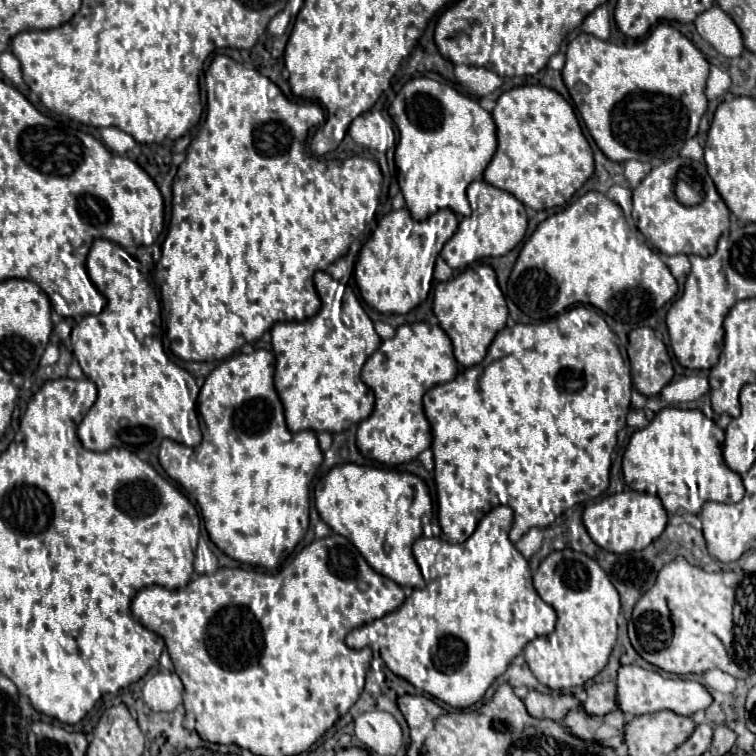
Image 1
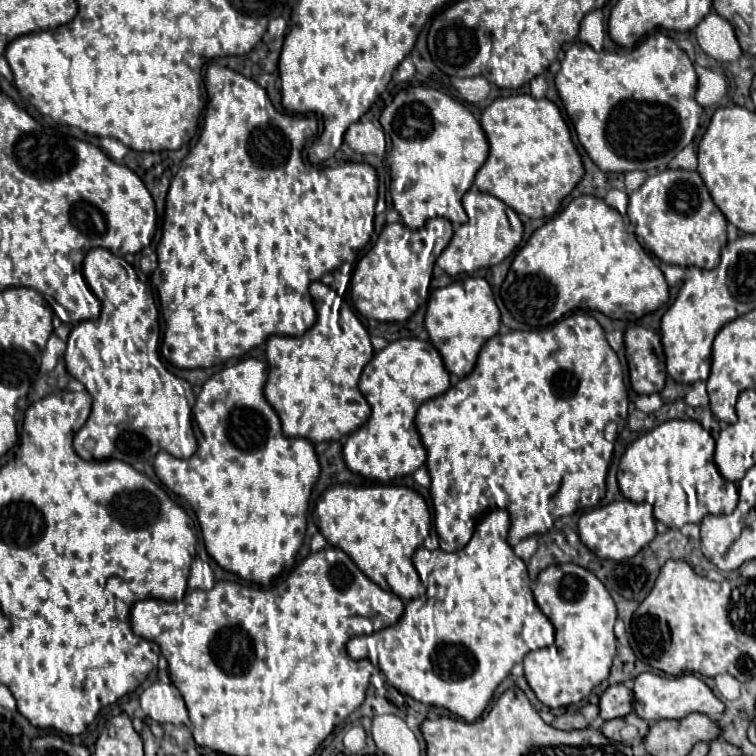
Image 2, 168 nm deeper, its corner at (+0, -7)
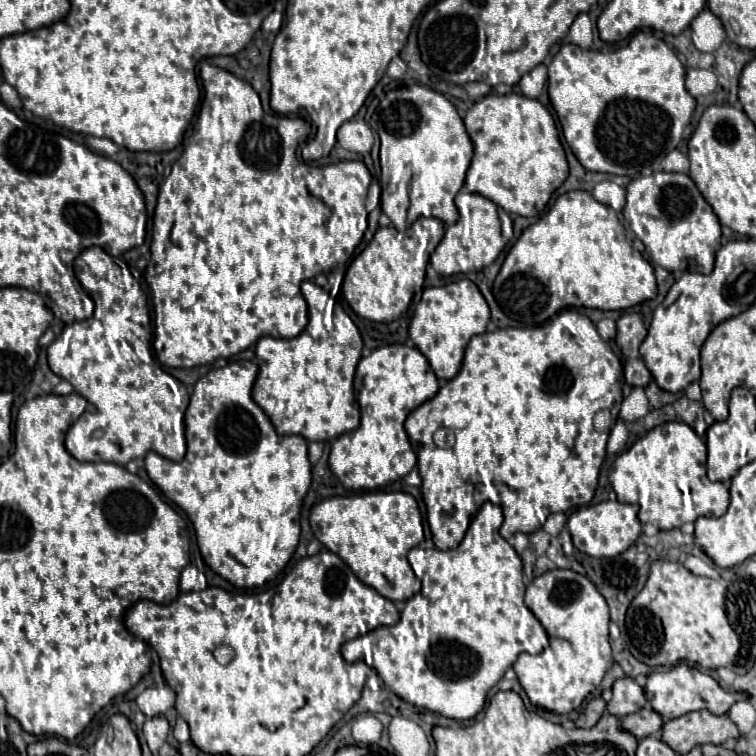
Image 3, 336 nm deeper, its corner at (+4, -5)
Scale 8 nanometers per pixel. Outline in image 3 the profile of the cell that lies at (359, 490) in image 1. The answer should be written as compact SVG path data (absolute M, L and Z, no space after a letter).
M364 491L354 495L336 495L322 499L316 503L310 511L310 527L316 535L316 539L326 545L332 553L336 553L342 561L348 563L348 567L354 571L354 575L374 587L380 595L384 595L390 601L406 601L414 595L414 583L416 575L406 559L408 551L416 547L424 539L422 531L422 515L418 509L418 503L410 493L402 491Z

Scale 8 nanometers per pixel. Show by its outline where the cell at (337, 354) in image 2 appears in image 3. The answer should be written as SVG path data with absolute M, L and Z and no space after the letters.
M304 281L302 291L308 303L308 327L294 339L262 337L258 341L256 359L260 373L254 383L252 397L270 417L278 435L302 435L308 441L330 441L356 429L360 423L360 407L354 395L353 380L354 369L362 357L362 337L337 299L330 297L314 281Z

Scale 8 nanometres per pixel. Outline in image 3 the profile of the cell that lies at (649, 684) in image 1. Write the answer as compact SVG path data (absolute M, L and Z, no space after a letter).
M680 663L668 671L652 671L646 679L644 685L644 693L646 699L650 703L650 707L662 715L664 721L668 719L676 719L682 717L690 711L710 711L714 715L724 715L732 703L736 703L738 699L746 699L744 693L734 693L734 691L724 691L710 675L700 673L696 667L690 667L686 663Z

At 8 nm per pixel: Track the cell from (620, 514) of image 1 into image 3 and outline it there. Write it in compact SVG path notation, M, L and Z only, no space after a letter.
M602 501L575 509L568 519L568 529L572 533L573 544L582 553L596 558L612 558L624 553L638 539L638 535L642 533L642 523L638 519L638 505Z

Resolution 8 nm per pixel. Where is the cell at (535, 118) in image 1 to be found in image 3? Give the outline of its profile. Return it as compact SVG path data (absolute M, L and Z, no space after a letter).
M518 93L486 95L468 109L464 123L474 143L466 189L492 199L514 215L536 217L542 213L552 193L568 177L568 161L552 113L538 99Z

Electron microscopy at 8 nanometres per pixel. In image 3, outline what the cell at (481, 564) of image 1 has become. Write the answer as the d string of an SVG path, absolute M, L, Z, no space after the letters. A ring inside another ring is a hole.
M484 503L478 515L472 519L464 541L456 549L433 551L414 547L407 558L414 574L422 581L422 595L416 595L408 601L410 607L402 609L400 621L396 625L378 627L356 637L354 641L346 641L342 645L342 655L346 662L364 661L378 671L380 679L390 691L416 707L438 711L440 715L458 721L476 717L486 703L486 693L504 677L504 671L512 667L524 649L528 653L540 653L548 647L548 635L542 623L524 603L526 586L522 579L522 561L512 545L498 533L502 523L502 507ZM434 583L442 587L442 595L438 589L434 589ZM506 585L514 585L514 597L508 595L510 587ZM432 595L440 597L432 599Z

